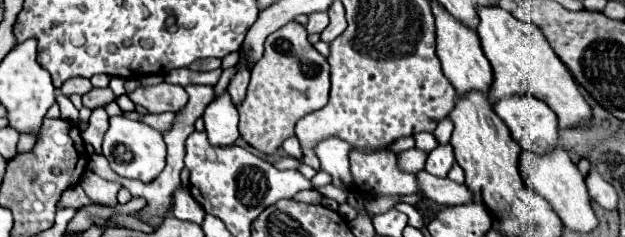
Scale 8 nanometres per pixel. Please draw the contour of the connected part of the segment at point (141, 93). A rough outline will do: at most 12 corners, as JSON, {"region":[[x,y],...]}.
{"region":[[140,86],[128,98],[152,114],[180,112],[184,88]]}

